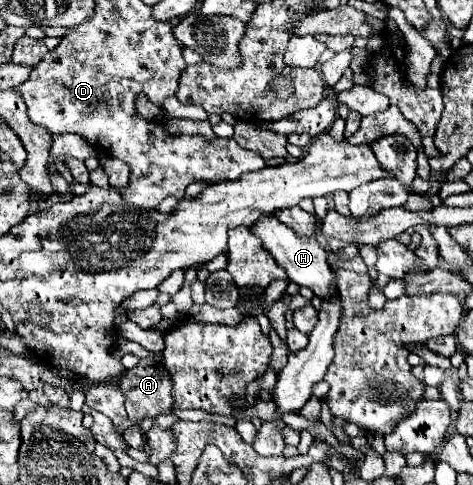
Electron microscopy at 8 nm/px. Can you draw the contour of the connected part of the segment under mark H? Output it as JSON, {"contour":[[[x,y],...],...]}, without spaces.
{"contour":[[[262,215],[252,227],[250,231],[262,241],[262,247],[276,259],[276,263],[286,271],[288,279],[310,287],[318,297],[324,297],[328,293],[328,285],[330,285],[330,267],[326,261],[326,249],[318,243],[316,237],[306,237],[306,235],[298,235],[292,229],[288,229],[284,223],[280,223],[276,219],[276,215]]]}

